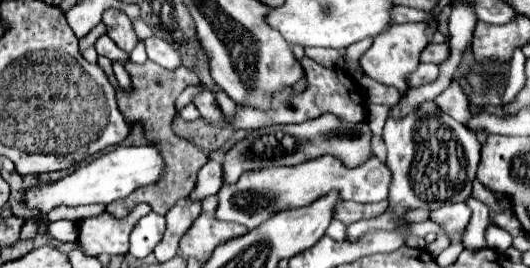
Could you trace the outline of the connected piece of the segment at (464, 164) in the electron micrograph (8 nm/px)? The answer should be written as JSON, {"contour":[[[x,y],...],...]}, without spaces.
{"contour":[[[425,103],[401,121],[389,119],[383,129],[383,141],[387,145],[387,167],[393,173],[393,181],[389,187],[389,207],[377,219],[357,221],[349,225],[345,239],[357,241],[365,237],[365,233],[385,229],[403,233],[403,241],[407,247],[425,249],[425,239],[407,233],[403,215],[411,209],[439,209],[449,203],[465,201],[471,195],[471,183],[477,173],[481,145],[475,133],[471,133],[465,125],[461,125],[447,113],[441,113],[435,103]]]}

